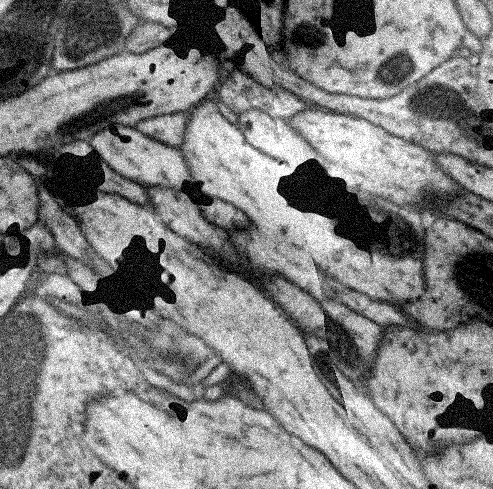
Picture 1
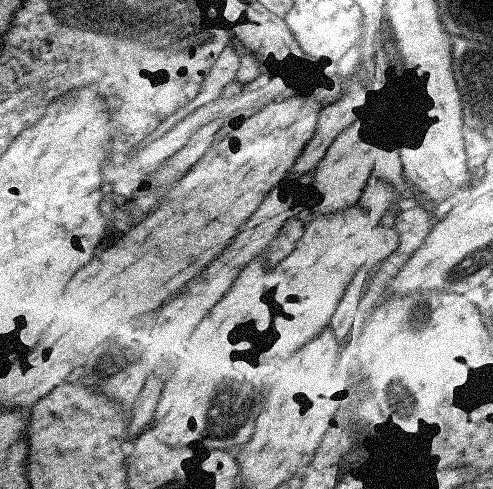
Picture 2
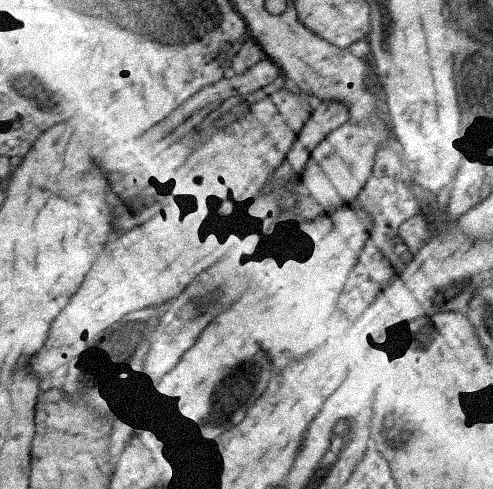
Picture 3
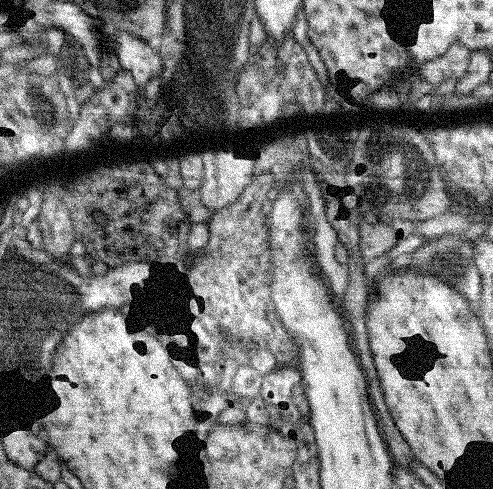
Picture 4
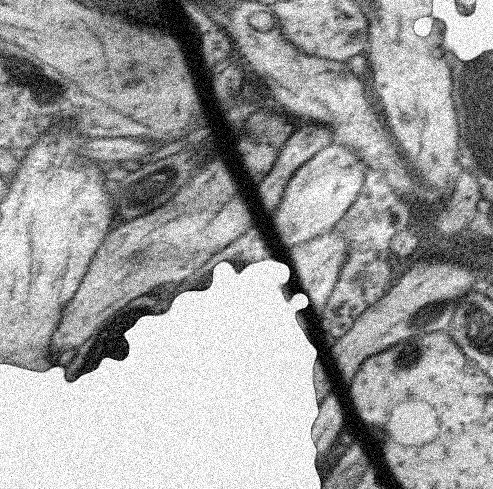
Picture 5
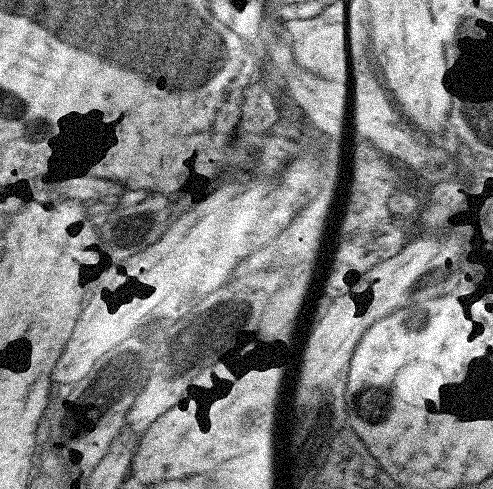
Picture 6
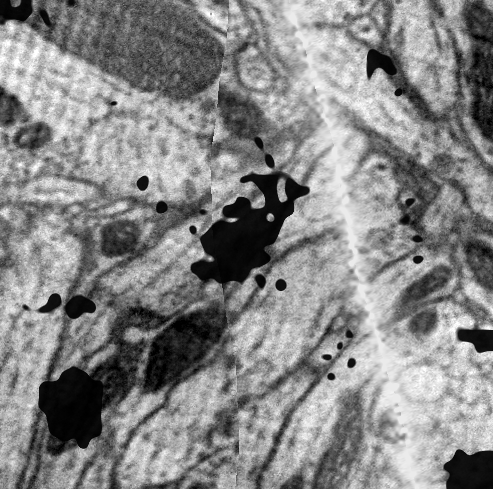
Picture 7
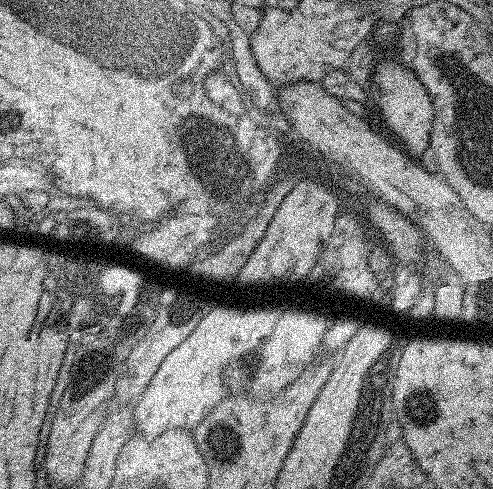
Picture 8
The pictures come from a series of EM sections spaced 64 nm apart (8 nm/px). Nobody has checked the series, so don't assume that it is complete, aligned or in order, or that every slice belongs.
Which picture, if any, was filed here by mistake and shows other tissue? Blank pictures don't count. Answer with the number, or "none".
4

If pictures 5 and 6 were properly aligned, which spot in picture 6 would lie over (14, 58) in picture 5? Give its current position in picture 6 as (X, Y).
(4, 94)

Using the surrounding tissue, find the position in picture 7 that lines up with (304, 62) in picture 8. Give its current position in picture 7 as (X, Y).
(325, 12)

